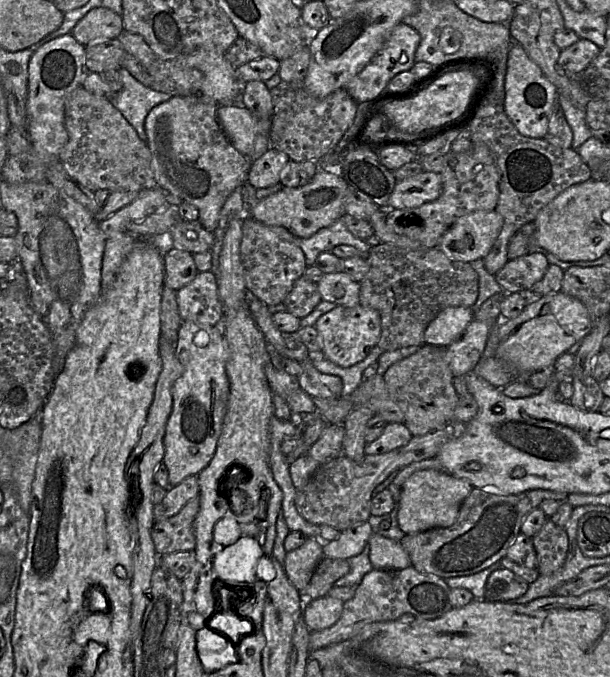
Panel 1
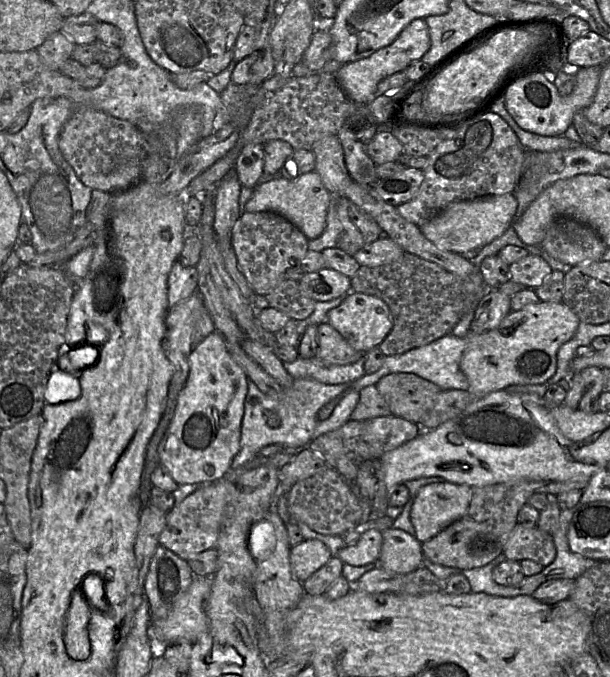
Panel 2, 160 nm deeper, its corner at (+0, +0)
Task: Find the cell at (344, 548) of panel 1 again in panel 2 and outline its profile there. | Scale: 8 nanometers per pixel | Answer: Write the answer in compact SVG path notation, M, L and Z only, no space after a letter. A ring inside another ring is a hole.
M362 528L360 538L354 546L345 546L335 557L352 566L376 563L382 546L382 533L374 528Z

